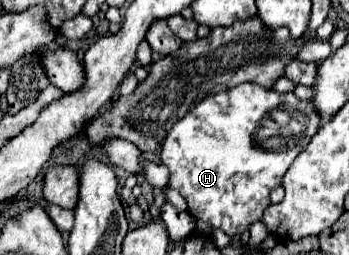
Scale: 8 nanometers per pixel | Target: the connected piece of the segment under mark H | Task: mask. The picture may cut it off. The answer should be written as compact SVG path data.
M242 83L242 85L236 85L232 89L226 89L226 91L220 91L220 93L214 93L214 95L208 95L204 97L190 113L186 113L186 117L182 117L170 131L170 135L164 139L164 145L162 145L162 151L160 151L160 157L162 157L162 163L170 169L170 189L176 189L188 203L188 211L194 219L202 219L202 221L208 221L214 229L224 229L226 235L230 239L234 239L236 233L242 233L244 229L248 229L254 221L258 221L264 213L264 209L270 205L270 191L278 185L282 185L282 177L284 173L288 171L288 167L292 165L292 161L306 149L306 145L312 141L312 137L316 135L320 127L320 115L314 107L314 103L310 99L298 99L294 93L276 93L274 89L264 89L264 87L258 87L258 83Z

